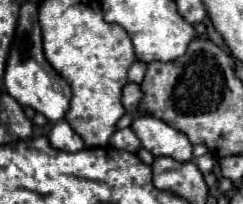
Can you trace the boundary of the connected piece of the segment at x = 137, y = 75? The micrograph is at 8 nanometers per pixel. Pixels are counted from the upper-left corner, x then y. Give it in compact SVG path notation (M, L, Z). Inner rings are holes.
M135 61L135 63L131 65L131 69L129 69L129 75L127 75L129 81L139 85L139 83L143 81L143 77L145 77L145 67L147 67L147 65L145 65L143 61Z

